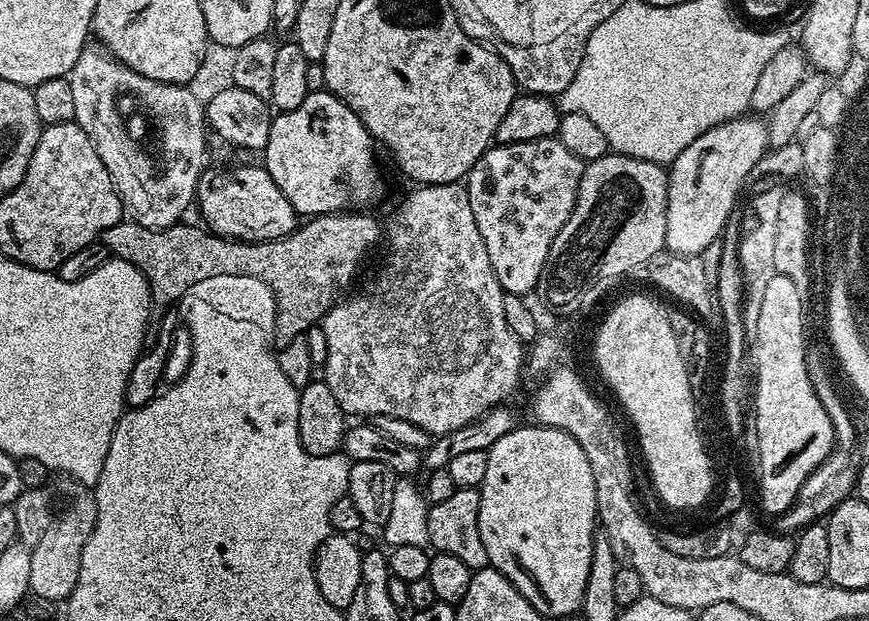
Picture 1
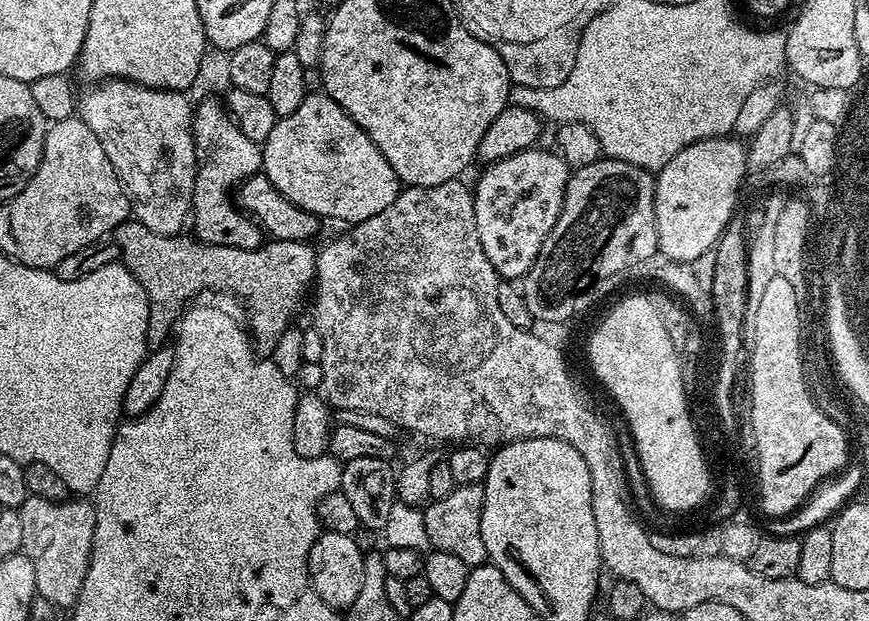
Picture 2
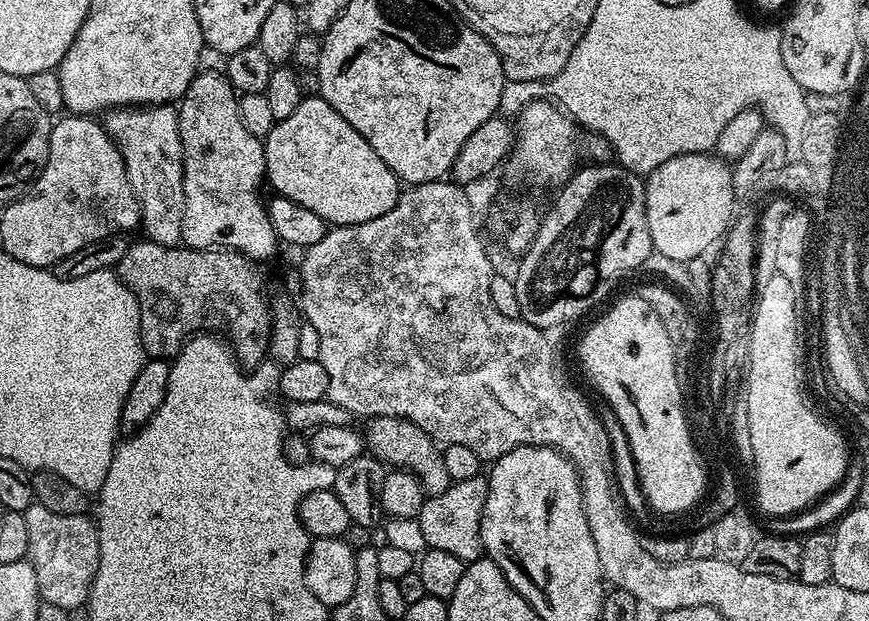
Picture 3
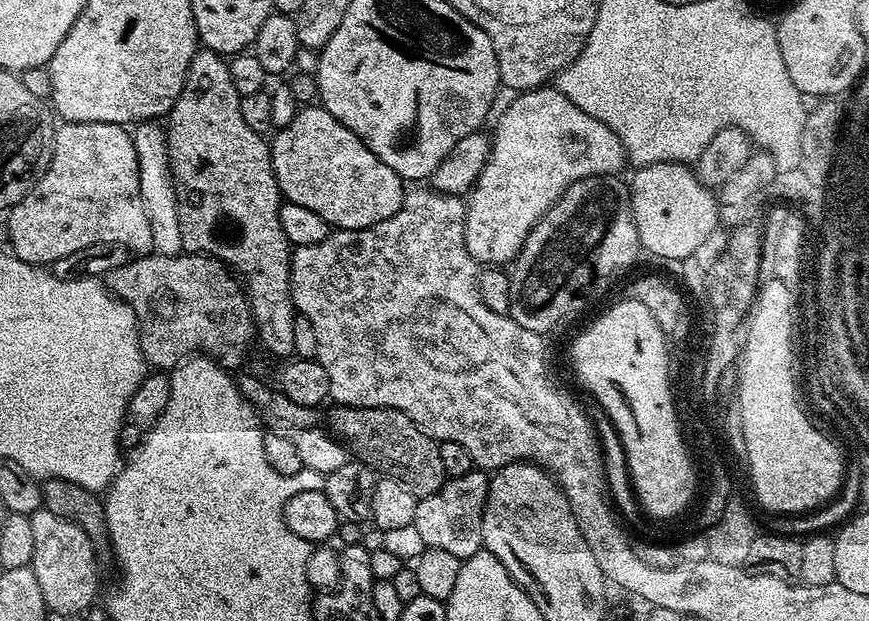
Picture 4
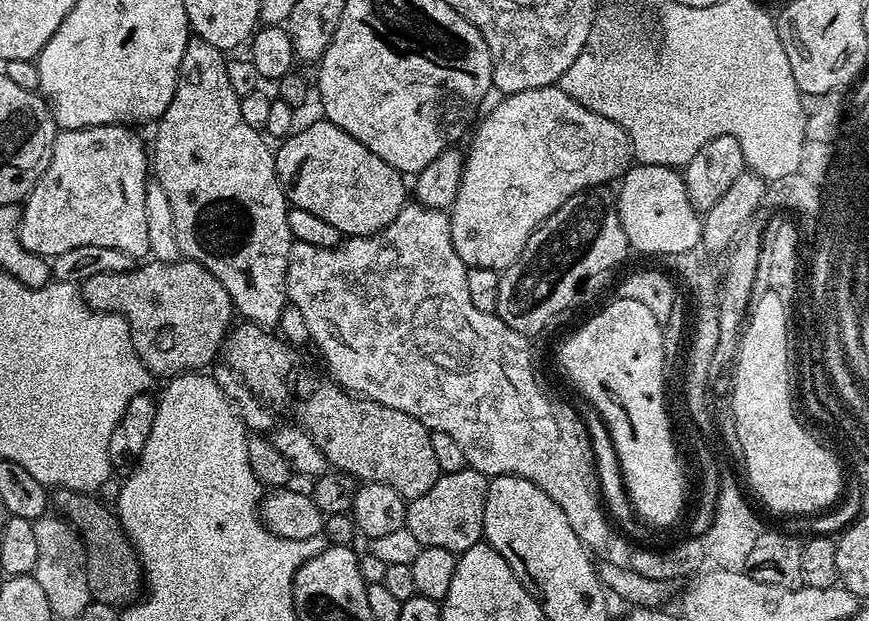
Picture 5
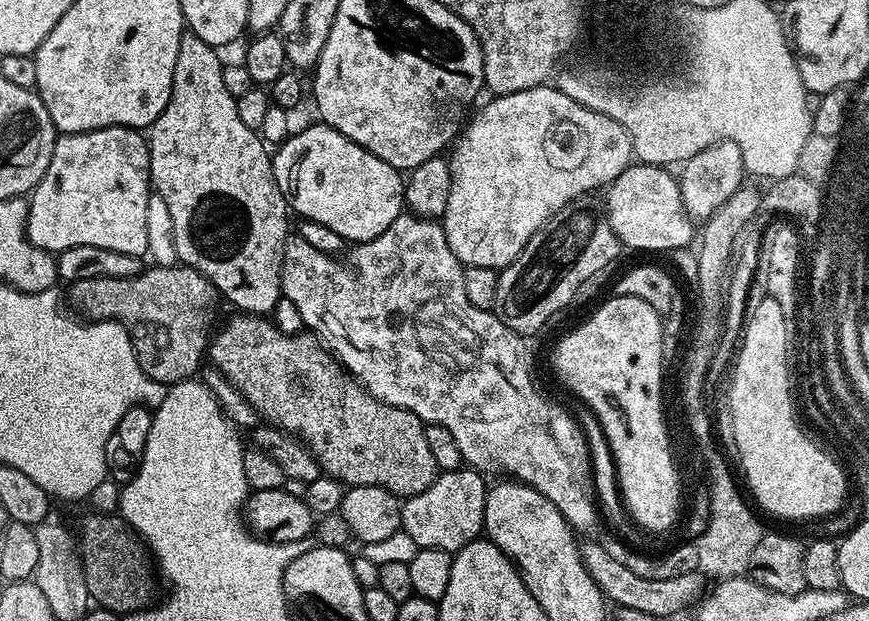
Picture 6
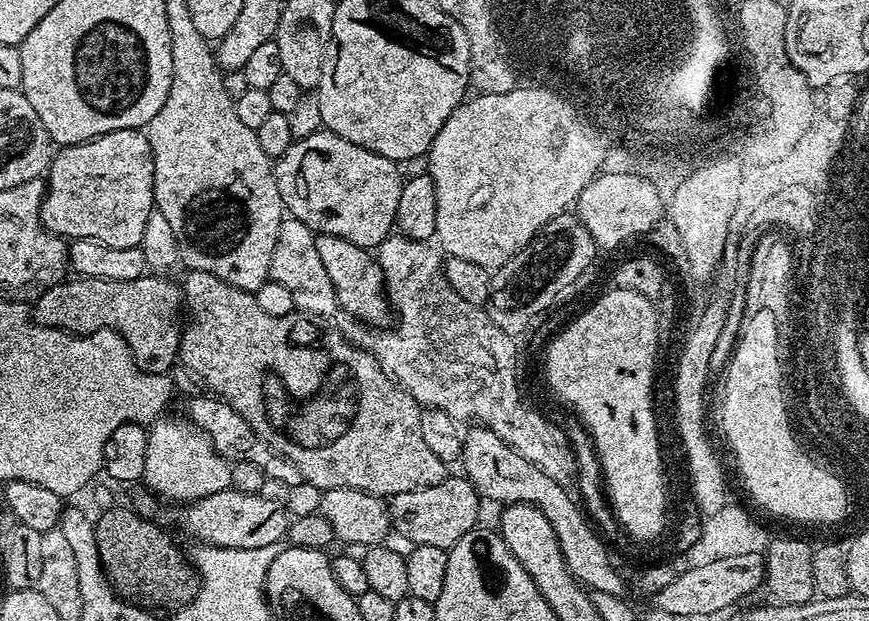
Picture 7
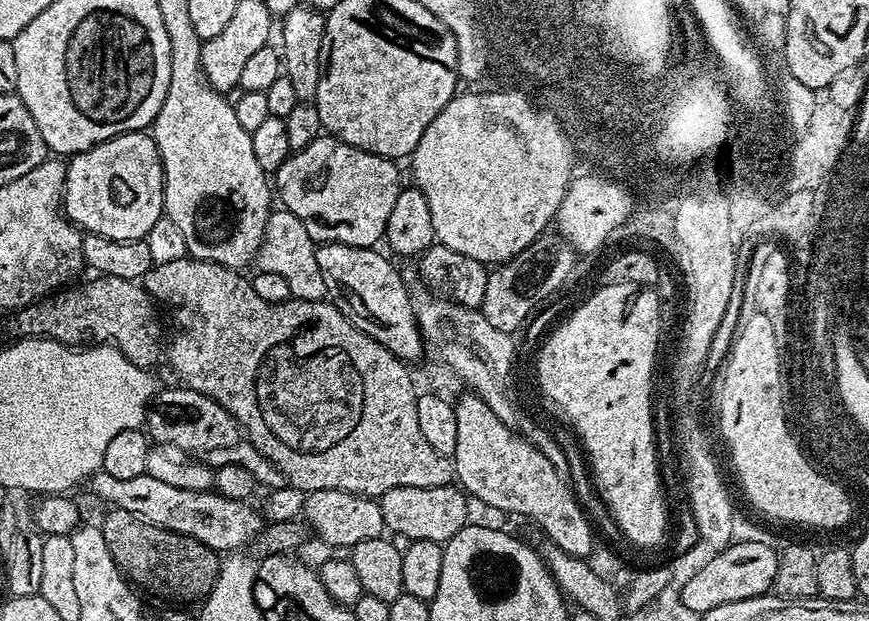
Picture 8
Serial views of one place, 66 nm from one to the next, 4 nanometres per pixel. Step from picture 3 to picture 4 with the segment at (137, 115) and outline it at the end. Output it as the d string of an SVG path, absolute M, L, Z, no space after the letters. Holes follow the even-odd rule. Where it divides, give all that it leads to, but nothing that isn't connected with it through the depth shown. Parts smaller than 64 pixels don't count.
M141 122L131 129L130 135L138 158L142 206L146 210L146 218L150 218L152 252L158 256L179 256L184 252L182 226L178 226L176 183L172 180L172 168L168 164L167 131L159 123Z

